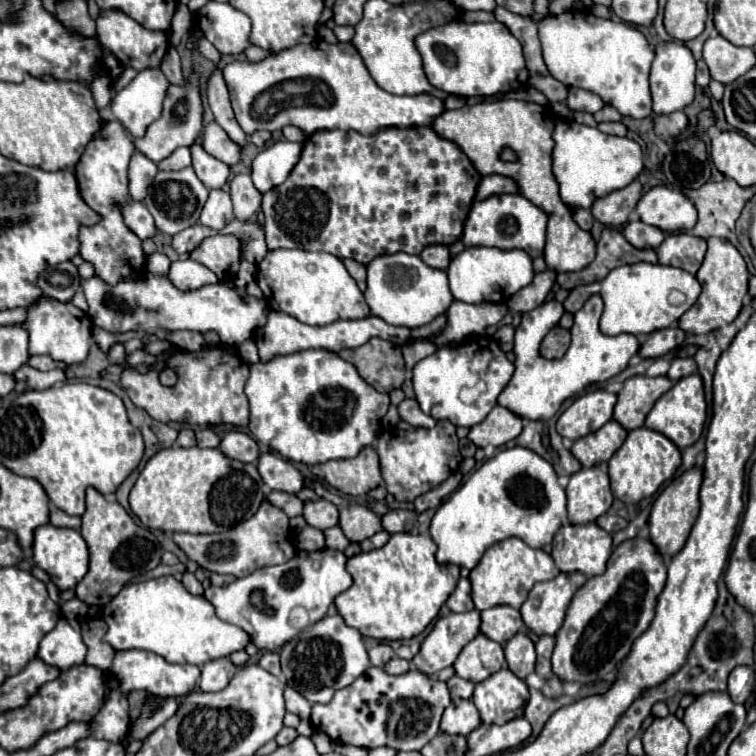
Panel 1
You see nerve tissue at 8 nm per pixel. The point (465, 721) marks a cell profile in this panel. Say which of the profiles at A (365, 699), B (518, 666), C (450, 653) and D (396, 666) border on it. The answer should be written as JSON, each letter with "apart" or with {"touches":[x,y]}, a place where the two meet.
{"A":{"touches":[442,714]},"B":"apart","C":"apart","D":"apart"}

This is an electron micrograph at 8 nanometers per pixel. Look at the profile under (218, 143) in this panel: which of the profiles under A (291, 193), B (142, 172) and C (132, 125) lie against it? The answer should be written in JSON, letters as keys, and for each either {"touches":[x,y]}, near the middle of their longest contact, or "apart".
{"A":"apart","B":"apart","C":"apart"}

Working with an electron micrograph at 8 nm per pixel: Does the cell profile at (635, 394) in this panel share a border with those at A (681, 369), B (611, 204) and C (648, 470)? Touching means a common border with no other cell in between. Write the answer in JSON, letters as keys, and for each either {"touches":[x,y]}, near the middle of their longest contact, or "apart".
{"A":{"touches":[670,379]},"B":"apart","C":{"touches":[635,428]}}

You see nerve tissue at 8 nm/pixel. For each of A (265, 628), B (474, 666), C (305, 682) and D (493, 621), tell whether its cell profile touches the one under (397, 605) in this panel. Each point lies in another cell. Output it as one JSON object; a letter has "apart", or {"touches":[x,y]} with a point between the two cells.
{"A":{"touches":[348,587]},"B":"apart","C":{"touches":[350,626]},"D":"apart"}

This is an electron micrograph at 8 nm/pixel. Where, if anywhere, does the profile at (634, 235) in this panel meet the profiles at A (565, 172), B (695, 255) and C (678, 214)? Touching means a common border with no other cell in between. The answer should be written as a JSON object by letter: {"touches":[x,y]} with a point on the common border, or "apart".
{"A":"apart","B":{"touches":[661,242]},"C":{"touches":[651,224]}}

